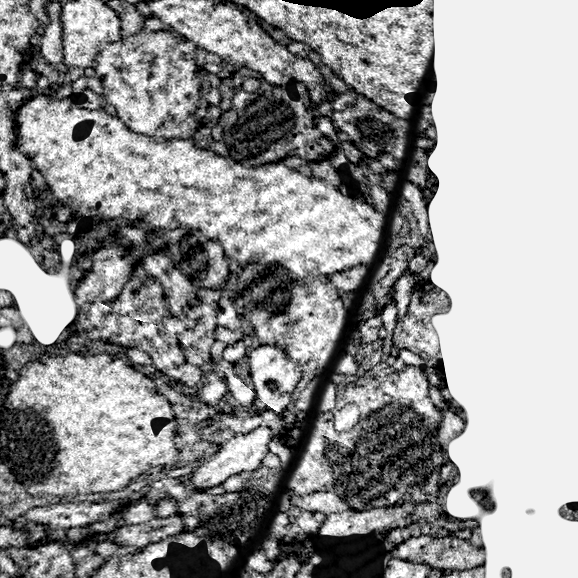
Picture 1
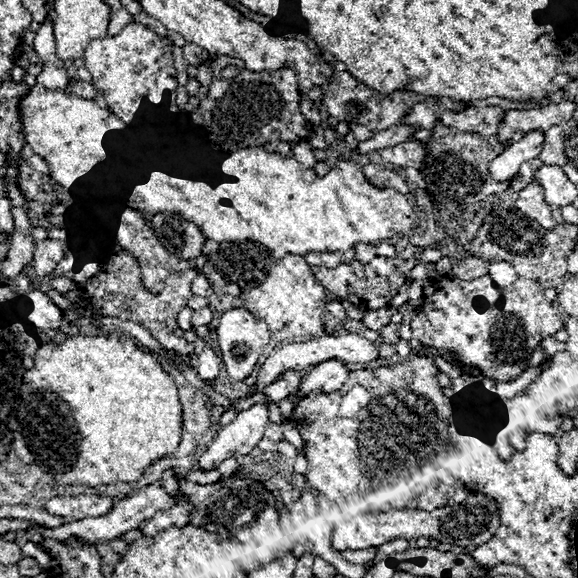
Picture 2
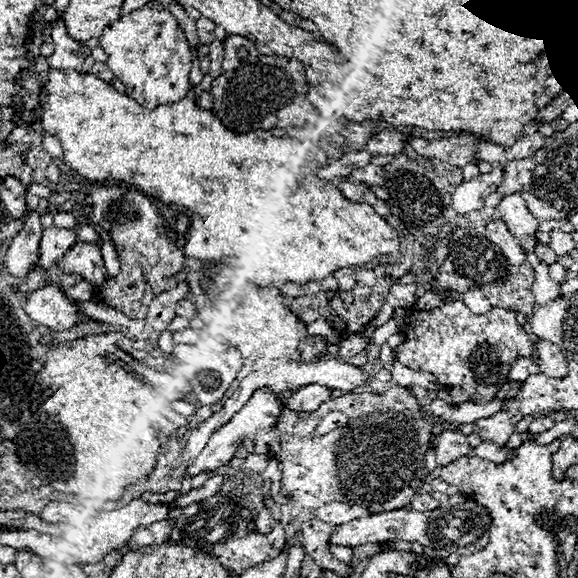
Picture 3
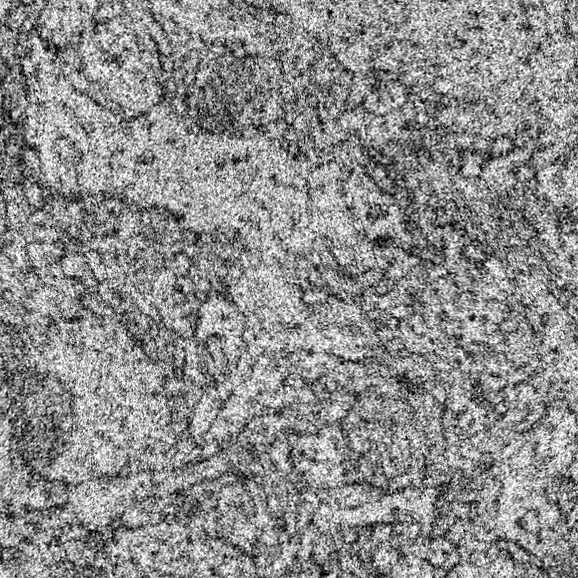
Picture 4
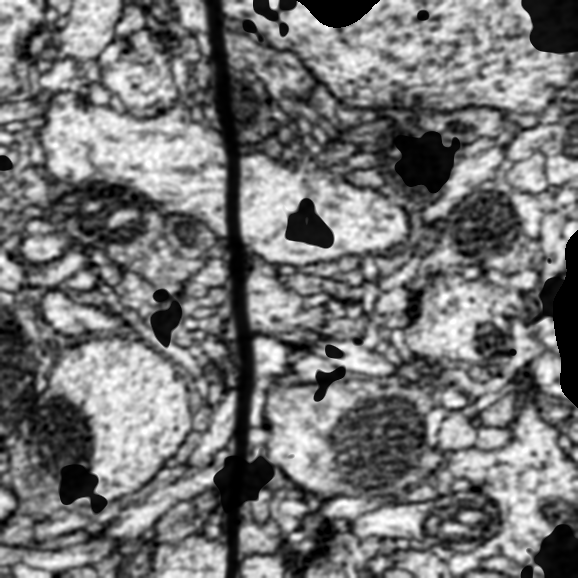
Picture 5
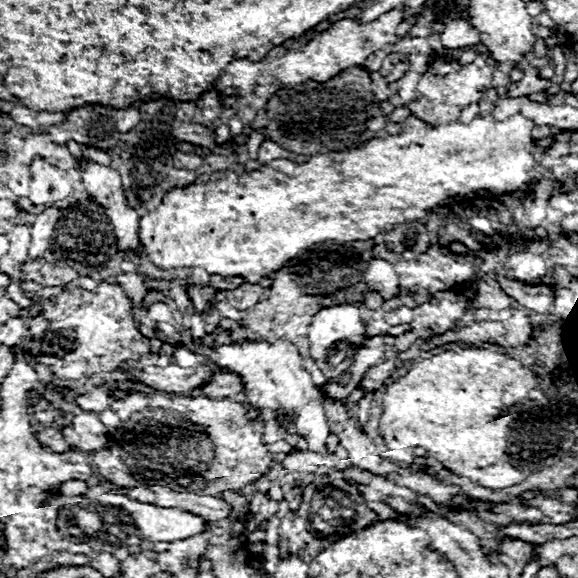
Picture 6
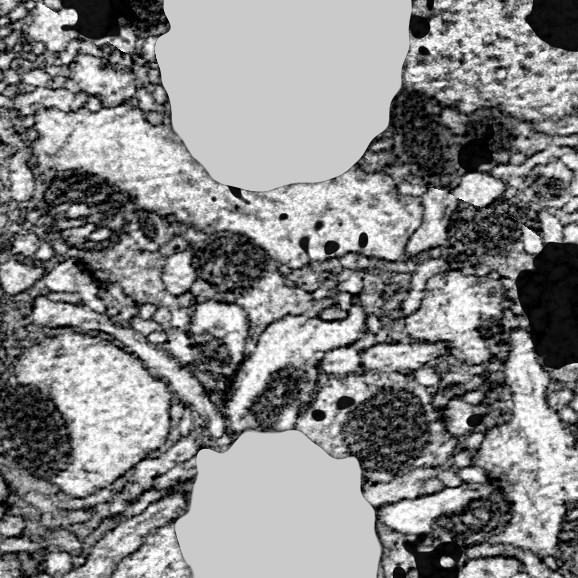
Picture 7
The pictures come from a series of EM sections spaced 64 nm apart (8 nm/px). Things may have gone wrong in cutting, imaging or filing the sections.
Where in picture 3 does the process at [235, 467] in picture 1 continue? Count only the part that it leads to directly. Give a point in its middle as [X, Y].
[259, 414]

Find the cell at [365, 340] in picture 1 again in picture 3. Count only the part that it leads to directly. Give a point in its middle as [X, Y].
[356, 343]

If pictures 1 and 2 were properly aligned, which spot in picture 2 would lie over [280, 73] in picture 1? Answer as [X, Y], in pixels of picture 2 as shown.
[266, 57]

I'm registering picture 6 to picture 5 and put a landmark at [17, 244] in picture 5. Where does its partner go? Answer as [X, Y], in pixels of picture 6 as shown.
[551, 266]

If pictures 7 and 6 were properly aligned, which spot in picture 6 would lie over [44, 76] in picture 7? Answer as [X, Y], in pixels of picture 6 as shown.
[518, 85]

